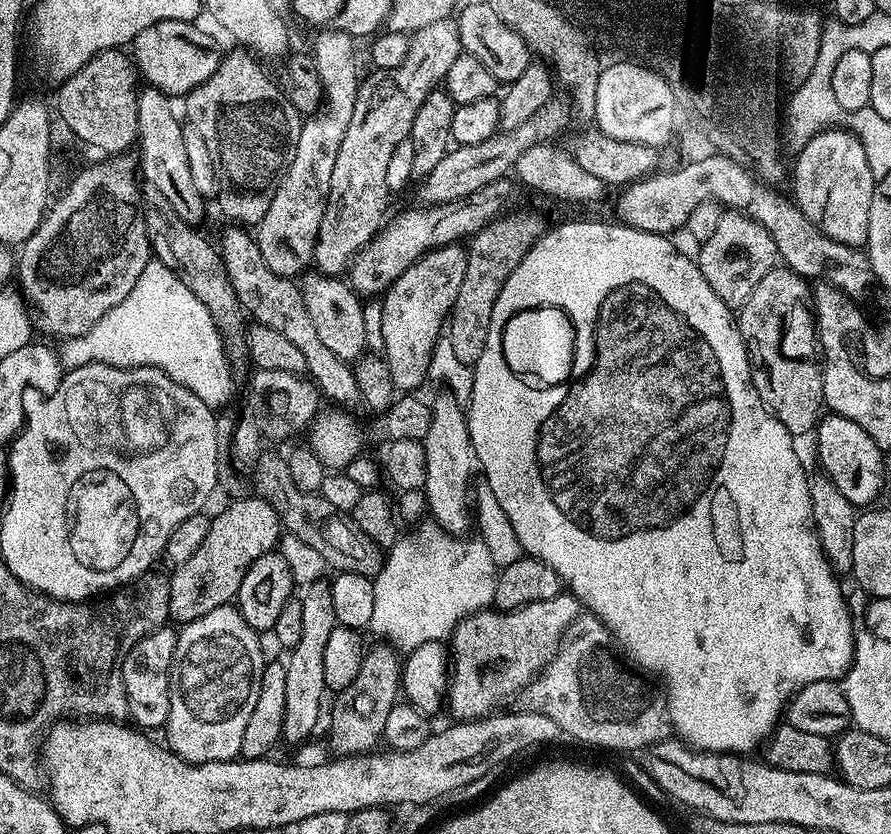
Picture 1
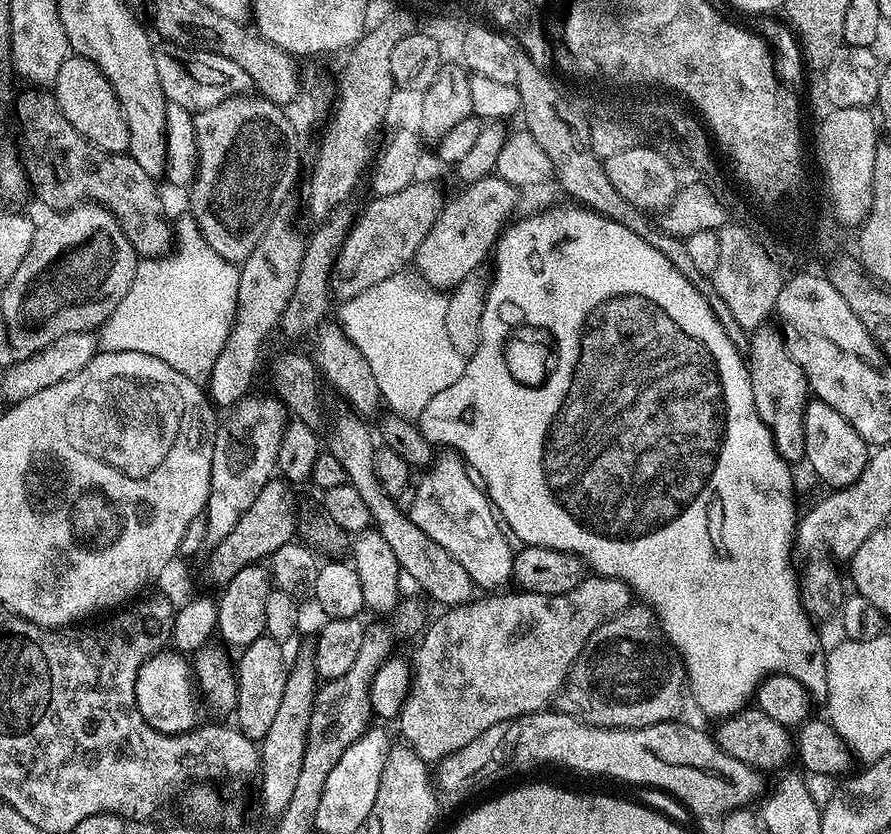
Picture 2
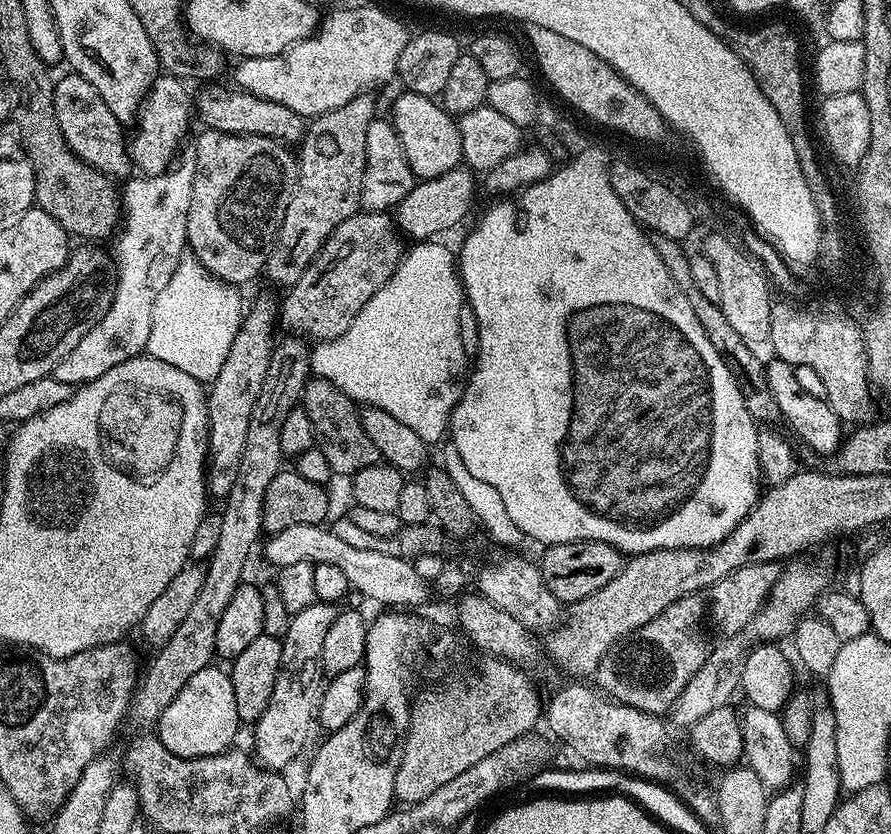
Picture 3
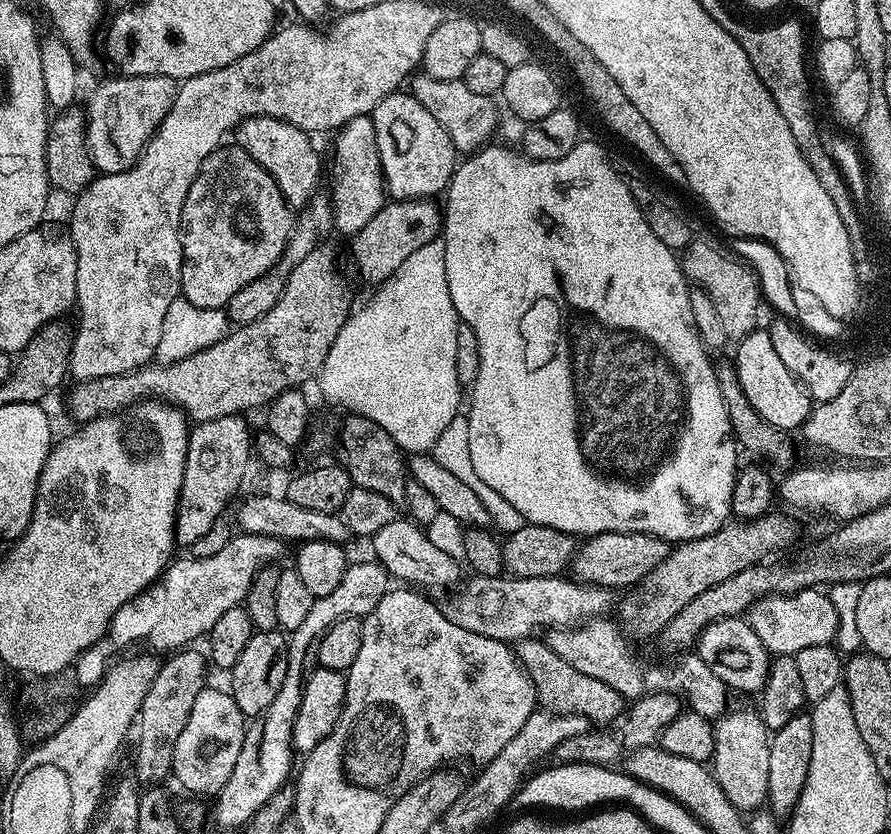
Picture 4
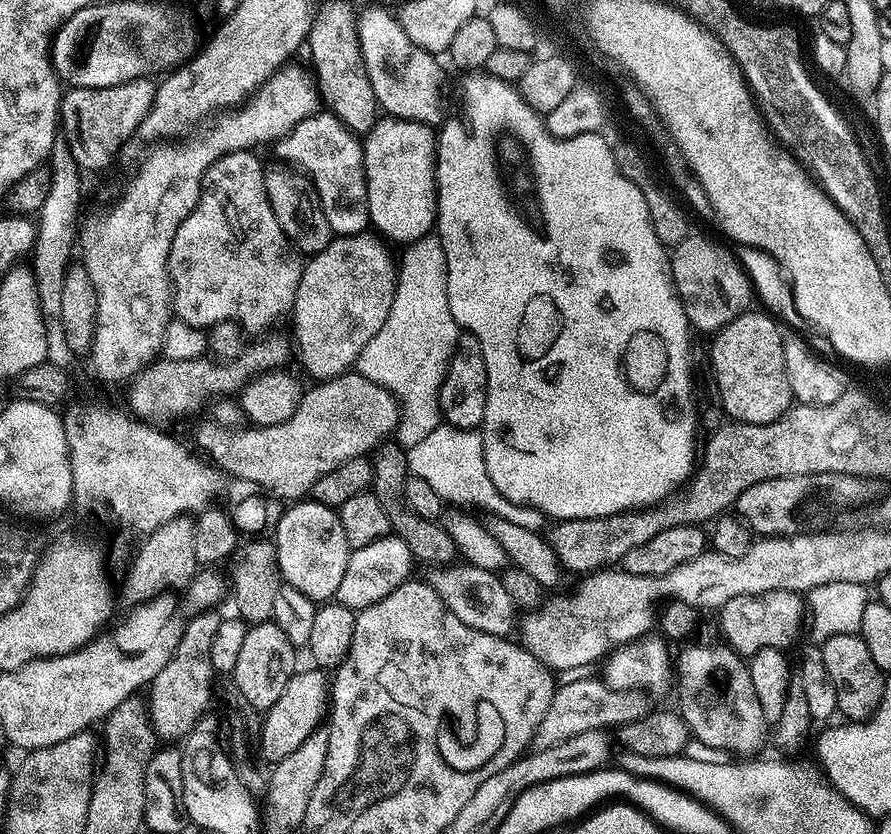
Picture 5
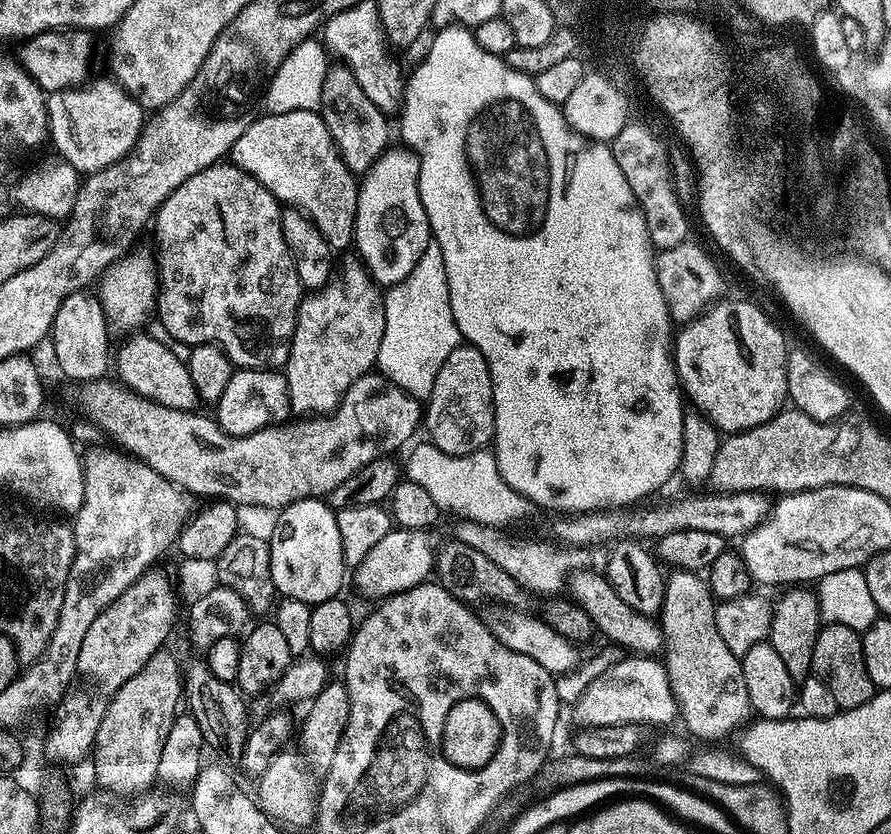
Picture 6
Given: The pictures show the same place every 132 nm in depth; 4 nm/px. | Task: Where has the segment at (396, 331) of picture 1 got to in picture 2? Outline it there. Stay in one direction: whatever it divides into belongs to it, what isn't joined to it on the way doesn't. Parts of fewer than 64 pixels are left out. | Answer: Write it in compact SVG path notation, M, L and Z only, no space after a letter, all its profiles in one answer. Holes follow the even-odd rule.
M495 174L465 183L463 187L449 204L447 201L441 207L434 226L430 226L430 234L422 238L414 257L419 279L430 288L457 288L462 278L477 271L487 256L489 259L498 237L509 223L508 215L515 210L521 196L513 184Z

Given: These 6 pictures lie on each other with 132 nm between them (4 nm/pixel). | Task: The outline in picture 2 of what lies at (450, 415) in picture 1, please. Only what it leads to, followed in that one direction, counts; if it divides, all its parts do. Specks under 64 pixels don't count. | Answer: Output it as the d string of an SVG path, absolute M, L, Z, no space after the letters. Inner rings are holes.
M452 450L443 454L445 456L437 455L433 459L423 473L425 476L421 478L420 485L415 485L414 506L407 514L415 526L438 542L466 570L477 589L503 589L503 584L507 585L512 578L514 550L506 542L498 513L492 507L488 493L474 479L463 456Z

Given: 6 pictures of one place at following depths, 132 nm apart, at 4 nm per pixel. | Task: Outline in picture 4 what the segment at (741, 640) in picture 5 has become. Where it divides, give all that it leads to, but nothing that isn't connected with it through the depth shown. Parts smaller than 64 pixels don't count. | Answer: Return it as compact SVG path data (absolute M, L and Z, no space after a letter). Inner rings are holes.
M807 588L795 592L792 596L762 596L753 602L746 613L748 625L762 638L762 646L773 656L796 656L807 647L822 647L831 645L836 638L838 630L838 614L834 614L834 604L830 602L827 591L820 588Z

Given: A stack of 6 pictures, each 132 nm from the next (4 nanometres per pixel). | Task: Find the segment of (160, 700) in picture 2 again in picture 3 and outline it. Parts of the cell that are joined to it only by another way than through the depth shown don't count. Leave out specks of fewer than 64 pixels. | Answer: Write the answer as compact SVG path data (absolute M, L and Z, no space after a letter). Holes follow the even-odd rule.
M217 666L198 670L180 693L166 706L158 725L158 739L166 750L178 754L183 760L197 760L229 751L236 740L236 731L242 728L238 706L234 702L231 675Z

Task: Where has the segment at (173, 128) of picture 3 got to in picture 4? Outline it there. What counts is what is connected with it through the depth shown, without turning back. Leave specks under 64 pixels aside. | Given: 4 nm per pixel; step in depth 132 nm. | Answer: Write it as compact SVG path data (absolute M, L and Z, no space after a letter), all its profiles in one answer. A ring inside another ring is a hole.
M121 76L104 80L88 96L86 127L88 153L97 173L125 172L136 165L148 139L158 130L162 118L174 106L177 81L165 76Z

